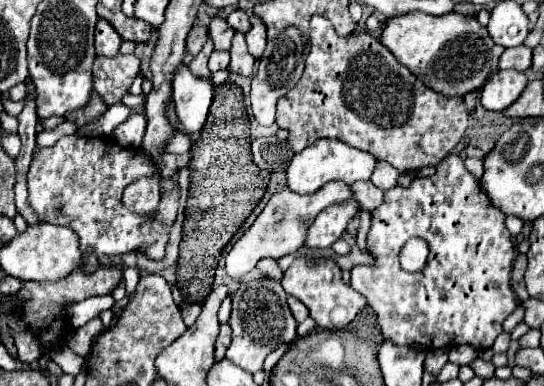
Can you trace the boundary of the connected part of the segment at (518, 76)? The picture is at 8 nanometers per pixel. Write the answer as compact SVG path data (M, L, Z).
M497 70L481 88L481 104L487 110L503 112L519 98L525 86L527 86L527 76L523 72Z

